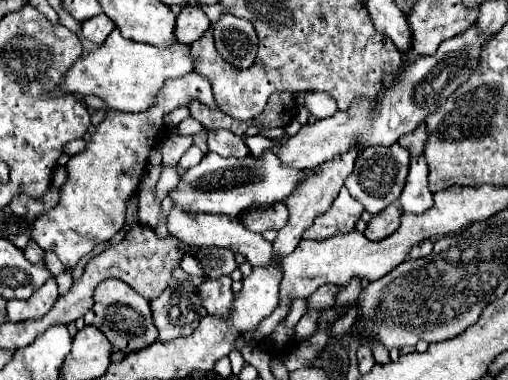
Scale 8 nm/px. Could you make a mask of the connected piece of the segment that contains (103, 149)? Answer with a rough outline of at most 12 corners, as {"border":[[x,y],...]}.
{"border":[[169,79],[147,111],[109,109],[31,233],[67,269],[125,225],[163,115],[209,79]]}

